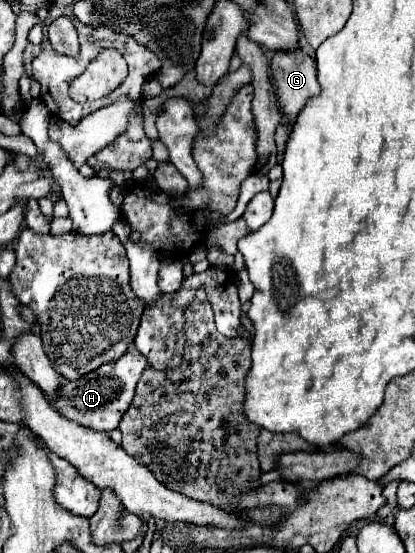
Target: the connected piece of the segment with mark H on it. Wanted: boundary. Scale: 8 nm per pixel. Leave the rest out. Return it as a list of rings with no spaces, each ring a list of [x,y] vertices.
[[[131,349],[121,359],[105,363],[99,369],[83,375],[81,379],[69,381],[69,379],[61,377],[61,387],[57,389],[57,395],[55,395],[57,399],[49,399],[49,405],[55,411],[59,411],[63,417],[67,417],[87,429],[109,433],[109,431],[117,429],[123,413],[131,405],[135,385],[145,367],[147,367],[147,359],[141,353]]]

